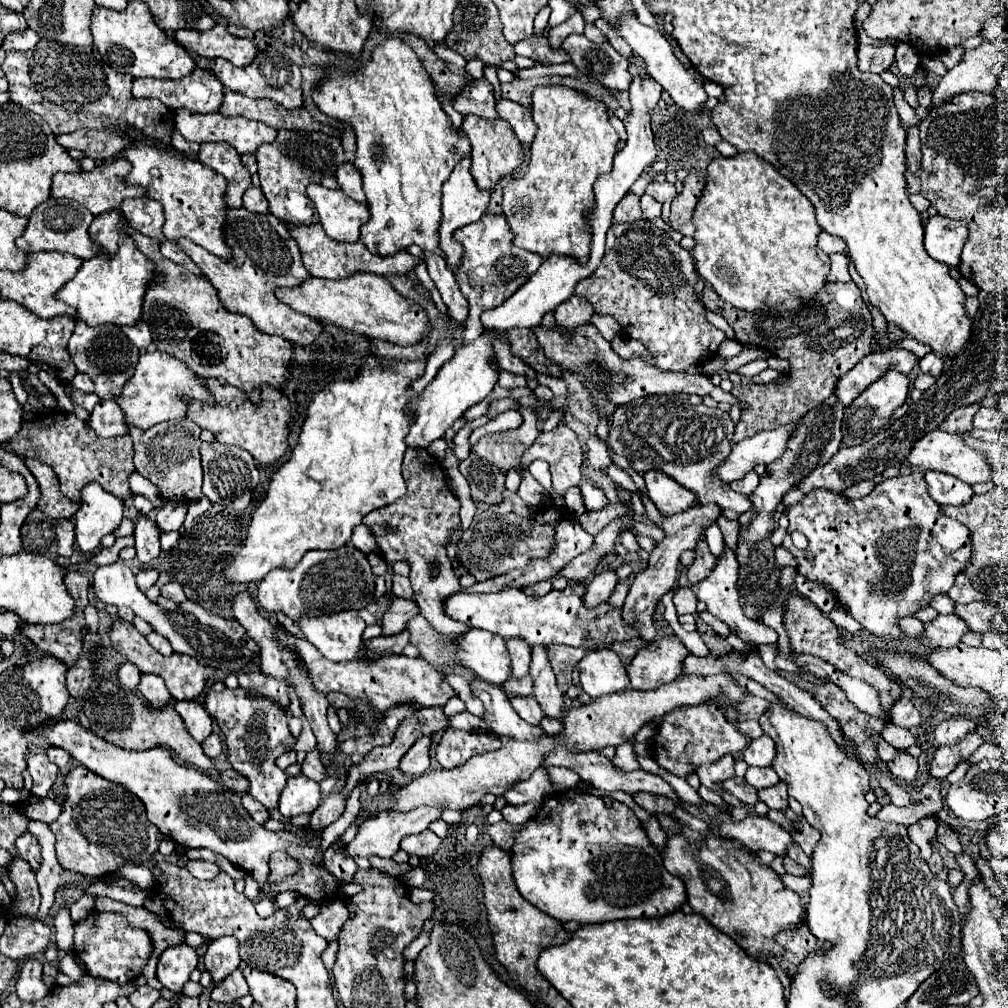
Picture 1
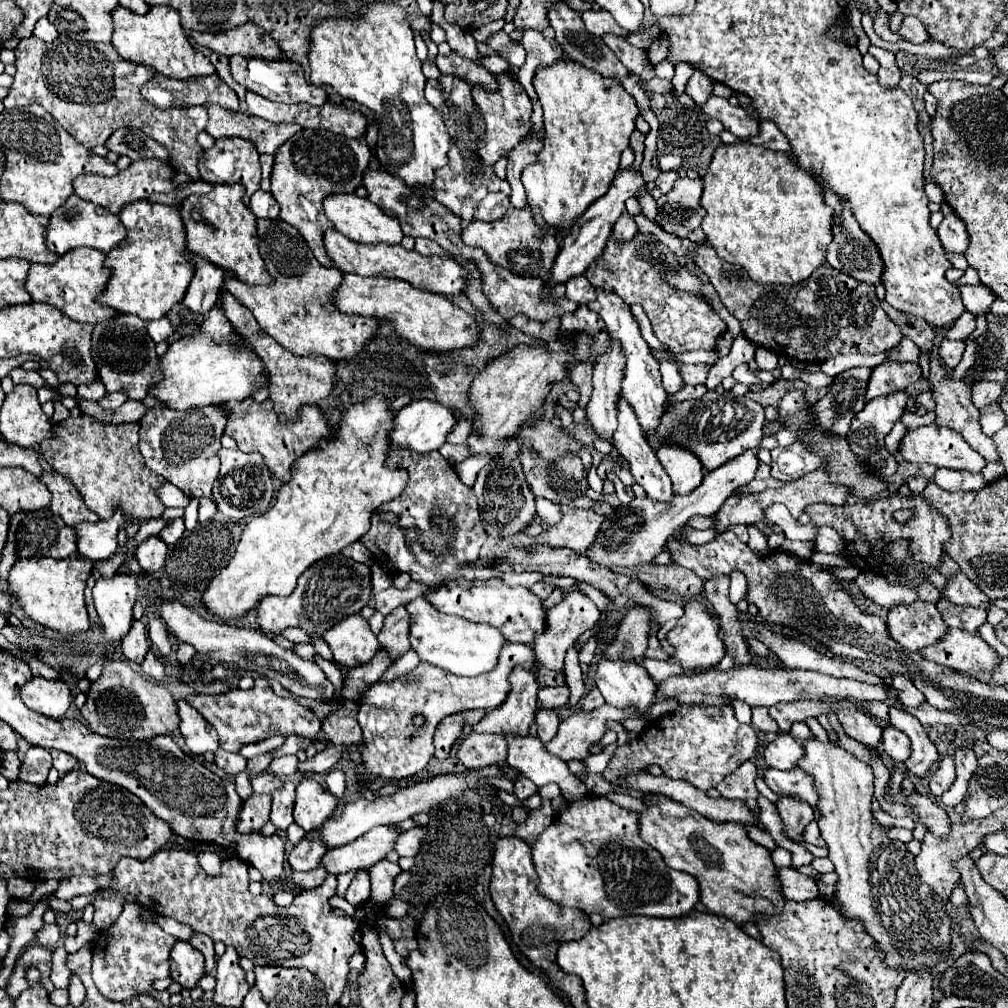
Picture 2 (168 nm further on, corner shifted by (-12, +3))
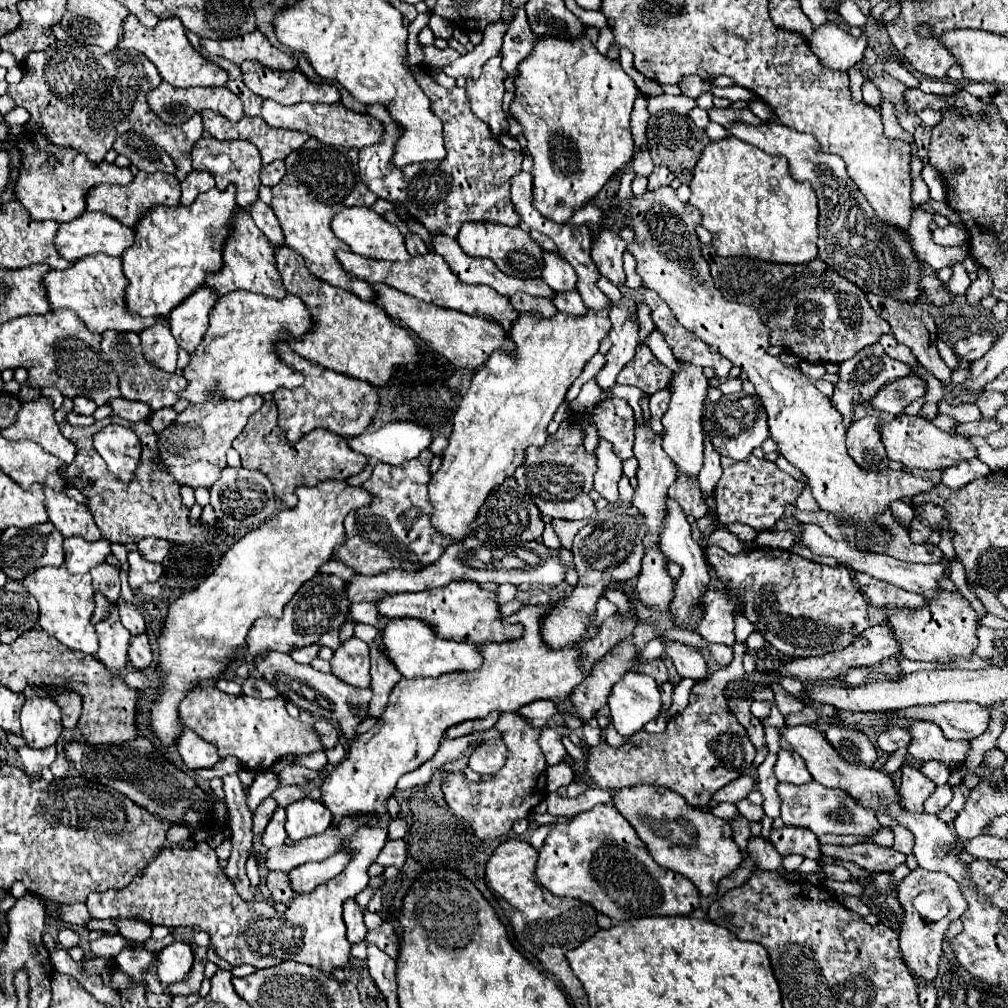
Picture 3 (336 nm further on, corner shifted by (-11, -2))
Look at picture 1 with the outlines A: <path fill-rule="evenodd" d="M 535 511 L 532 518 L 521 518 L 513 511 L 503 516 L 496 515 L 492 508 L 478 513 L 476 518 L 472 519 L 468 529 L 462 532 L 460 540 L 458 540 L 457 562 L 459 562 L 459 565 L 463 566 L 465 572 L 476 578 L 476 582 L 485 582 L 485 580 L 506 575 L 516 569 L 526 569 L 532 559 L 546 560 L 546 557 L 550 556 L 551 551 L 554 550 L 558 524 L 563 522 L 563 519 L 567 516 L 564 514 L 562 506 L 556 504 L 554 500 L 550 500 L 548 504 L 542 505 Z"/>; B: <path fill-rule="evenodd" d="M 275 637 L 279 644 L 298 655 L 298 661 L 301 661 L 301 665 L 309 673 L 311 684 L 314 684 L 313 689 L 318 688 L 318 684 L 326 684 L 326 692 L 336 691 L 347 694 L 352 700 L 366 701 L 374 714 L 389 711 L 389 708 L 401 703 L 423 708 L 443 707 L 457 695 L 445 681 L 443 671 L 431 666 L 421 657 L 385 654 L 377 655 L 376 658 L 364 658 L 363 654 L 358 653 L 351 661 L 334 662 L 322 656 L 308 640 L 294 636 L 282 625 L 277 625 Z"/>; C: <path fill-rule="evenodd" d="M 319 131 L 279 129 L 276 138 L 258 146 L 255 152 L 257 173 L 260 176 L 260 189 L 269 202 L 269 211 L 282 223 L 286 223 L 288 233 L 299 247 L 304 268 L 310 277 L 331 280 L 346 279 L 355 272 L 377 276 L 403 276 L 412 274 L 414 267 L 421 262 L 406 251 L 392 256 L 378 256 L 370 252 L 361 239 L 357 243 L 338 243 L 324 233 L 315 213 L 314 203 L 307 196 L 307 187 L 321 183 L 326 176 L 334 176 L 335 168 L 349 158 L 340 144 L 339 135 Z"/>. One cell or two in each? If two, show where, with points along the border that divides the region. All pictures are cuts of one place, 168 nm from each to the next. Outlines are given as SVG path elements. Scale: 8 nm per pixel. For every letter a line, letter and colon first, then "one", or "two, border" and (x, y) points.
A: one
B: one
C: two, border (317, 222), (296, 225), (289, 223), (287, 225)

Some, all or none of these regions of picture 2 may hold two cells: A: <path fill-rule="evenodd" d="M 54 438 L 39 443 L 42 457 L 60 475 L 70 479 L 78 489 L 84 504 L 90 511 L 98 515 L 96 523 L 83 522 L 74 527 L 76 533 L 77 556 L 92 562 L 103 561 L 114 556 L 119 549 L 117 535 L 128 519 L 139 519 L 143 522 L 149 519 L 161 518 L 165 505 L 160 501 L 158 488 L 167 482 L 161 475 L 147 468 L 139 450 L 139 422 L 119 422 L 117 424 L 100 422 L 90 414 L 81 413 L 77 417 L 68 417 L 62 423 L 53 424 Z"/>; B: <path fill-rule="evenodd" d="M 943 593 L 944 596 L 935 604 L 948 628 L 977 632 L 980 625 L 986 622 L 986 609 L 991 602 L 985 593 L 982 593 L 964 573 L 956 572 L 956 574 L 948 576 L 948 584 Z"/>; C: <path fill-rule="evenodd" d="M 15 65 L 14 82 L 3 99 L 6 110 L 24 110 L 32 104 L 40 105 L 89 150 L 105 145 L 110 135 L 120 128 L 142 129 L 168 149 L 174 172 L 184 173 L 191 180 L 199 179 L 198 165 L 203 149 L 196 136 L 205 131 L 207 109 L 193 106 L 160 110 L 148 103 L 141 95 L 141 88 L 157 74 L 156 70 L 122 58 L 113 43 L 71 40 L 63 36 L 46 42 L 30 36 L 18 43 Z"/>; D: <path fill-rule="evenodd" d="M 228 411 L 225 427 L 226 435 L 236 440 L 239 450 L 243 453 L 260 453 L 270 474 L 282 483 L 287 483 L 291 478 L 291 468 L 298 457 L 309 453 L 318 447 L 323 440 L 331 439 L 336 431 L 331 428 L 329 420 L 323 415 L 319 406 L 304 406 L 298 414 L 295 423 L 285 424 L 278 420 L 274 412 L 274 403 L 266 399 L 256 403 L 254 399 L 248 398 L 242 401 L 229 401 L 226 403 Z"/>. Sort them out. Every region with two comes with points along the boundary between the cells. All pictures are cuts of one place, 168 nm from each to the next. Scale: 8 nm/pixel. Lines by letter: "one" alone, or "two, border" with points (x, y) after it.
A: two, border (99, 520), (109, 518), (118, 510), (124, 521)
B: two, border (942, 598), (946, 598), (956, 604), (969, 604), (985, 610)
C: one
D: one

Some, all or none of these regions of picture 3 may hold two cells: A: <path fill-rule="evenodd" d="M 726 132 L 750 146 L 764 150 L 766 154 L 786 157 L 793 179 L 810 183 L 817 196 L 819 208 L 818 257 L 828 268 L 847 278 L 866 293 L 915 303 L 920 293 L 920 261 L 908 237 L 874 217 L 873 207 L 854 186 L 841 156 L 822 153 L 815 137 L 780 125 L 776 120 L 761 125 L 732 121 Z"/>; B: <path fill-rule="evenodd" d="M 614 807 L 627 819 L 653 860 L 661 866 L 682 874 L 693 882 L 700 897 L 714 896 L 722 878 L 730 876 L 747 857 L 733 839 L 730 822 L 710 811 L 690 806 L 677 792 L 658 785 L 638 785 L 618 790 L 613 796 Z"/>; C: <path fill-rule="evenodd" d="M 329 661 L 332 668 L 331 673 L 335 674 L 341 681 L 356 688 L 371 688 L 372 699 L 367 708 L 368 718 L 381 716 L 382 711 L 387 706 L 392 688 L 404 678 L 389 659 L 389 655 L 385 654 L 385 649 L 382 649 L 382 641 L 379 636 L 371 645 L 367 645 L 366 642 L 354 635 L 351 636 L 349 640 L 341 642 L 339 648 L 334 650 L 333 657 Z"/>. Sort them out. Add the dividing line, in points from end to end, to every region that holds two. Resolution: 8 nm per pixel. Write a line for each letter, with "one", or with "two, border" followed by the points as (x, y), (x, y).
A: one
B: one
C: two, border (370, 645), (369, 666), (370, 686)

